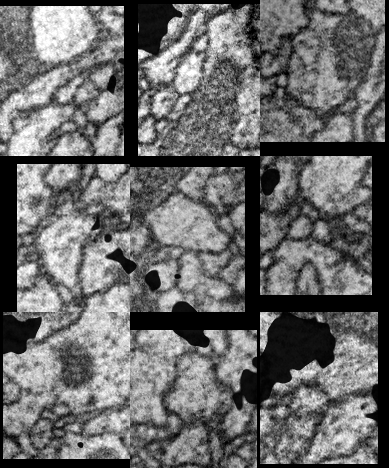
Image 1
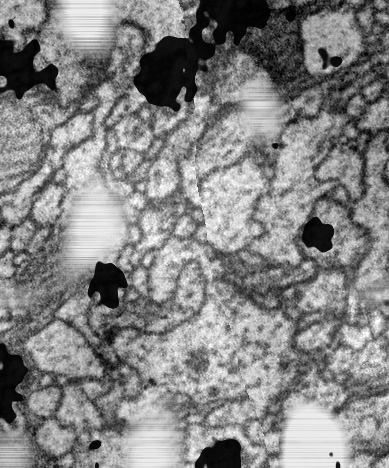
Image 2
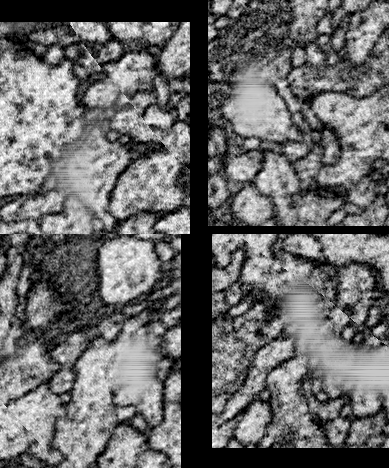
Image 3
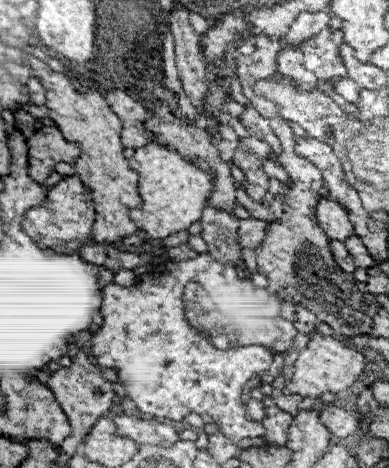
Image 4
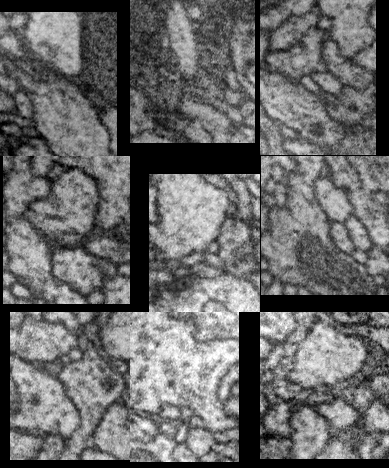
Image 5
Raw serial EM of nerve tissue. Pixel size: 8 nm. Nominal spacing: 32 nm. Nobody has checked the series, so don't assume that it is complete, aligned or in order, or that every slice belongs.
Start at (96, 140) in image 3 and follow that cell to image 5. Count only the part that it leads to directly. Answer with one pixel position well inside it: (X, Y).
(93, 385)

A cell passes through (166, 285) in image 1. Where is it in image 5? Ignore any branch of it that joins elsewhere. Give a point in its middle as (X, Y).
(342, 415)

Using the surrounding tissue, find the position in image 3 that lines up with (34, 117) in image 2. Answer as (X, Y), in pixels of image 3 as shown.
(239, 337)

